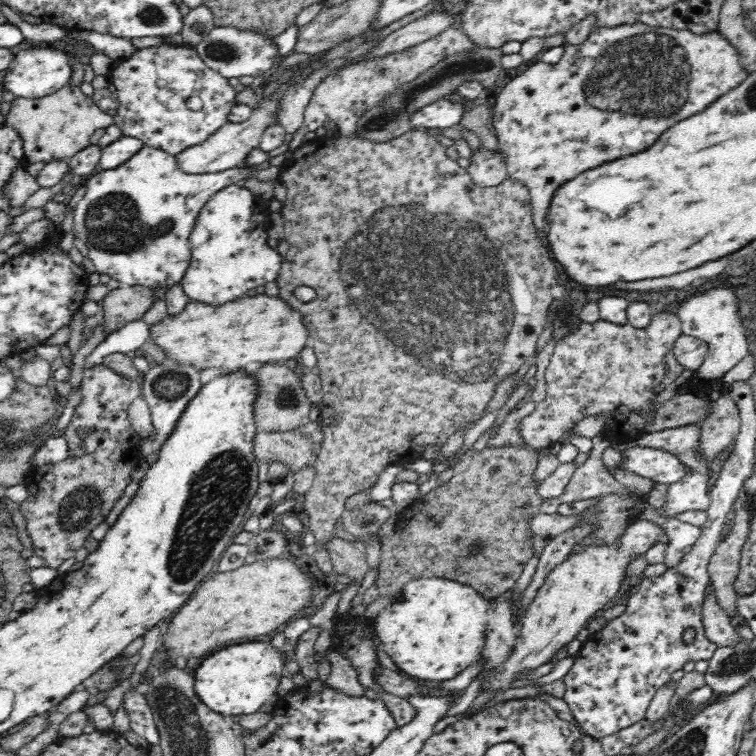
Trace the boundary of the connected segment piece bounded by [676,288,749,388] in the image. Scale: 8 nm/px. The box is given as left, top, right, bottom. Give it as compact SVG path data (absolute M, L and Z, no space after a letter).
M714 288L709 289L705 294L696 294L685 298L676 313L681 322L681 332L688 336L702 339L708 343L708 353L705 361L698 368L697 376L704 388L710 388L718 382L727 372L742 361L748 351L746 343L746 331L742 325L742 319L738 315L740 290Z

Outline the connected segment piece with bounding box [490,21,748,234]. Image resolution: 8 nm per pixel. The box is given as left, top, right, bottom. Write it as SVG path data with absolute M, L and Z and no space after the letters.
M640 21L634 24L620 24L614 28L604 28L603 26L593 26L590 34L583 43L576 45L564 44L564 52L561 59L556 64L544 63L538 60L522 74L514 77L504 87L498 89L492 95L492 112L490 128L495 132L499 142L499 150L504 153L504 160L508 170L508 177L520 181L529 190L532 207L532 219L538 231L548 234L547 212L550 206L550 199L554 191L564 183L571 181L576 175L587 171L589 168L599 167L601 164L642 152L644 148L652 146L664 130L674 126L676 122L687 119L689 116L702 112L708 108L712 102L736 88L741 82L746 80L747 72L742 68L739 61L739 54L735 46L720 33L706 32L696 34L689 30L678 30L674 28L664 28L660 26L652 27Z

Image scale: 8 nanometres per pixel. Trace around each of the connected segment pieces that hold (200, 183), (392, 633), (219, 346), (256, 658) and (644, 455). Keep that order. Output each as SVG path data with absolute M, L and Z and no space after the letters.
M144 145L124 164L103 170L85 179L84 197L73 209L73 232L86 244L88 256L99 274L109 274L125 287L165 289L181 285L191 262L190 236L198 215L215 192L233 184L242 184L247 176L268 168L269 161L249 167L229 168L213 173L192 174L178 167L175 155Z
M420 576L408 581L396 599L371 621L382 650L400 672L418 682L445 681L480 659L485 644L488 603L489 599L471 586L442 577Z
M258 294L254 298L242 297L234 302L218 306L210 304L200 304L200 302L191 301L182 312L178 314L169 314L164 316L158 324L148 326L149 338L160 347L160 350L166 350L168 361L181 365L190 365L199 371L213 367L222 367L228 370L242 370L244 366L252 362L260 362L264 365L272 360L292 360L296 358L302 348L307 346L310 332L308 326L304 324L304 316L296 312L288 302L282 298Z
M246 642L228 646L218 650L208 660L204 660L196 674L194 674L194 690L200 700L212 708L218 715L230 716L248 715L256 713L271 696L275 695L276 688L285 670L282 656L266 642Z
M644 446L624 450L622 467L654 483L669 485L688 474L688 467L668 451Z

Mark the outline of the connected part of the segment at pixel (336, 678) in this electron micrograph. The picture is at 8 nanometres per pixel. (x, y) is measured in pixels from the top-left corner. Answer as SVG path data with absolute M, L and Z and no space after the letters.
M338 649L326 650L326 661L330 664L330 675L326 680L326 685L346 695L364 695L365 690L358 681L356 669Z

